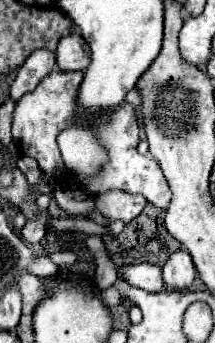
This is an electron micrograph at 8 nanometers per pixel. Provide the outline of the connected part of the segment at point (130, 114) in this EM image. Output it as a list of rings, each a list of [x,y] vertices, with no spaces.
[[[128,103],[124,107],[120,107],[118,111],[114,111],[112,115],[108,117],[98,117],[94,121],[94,129],[98,131],[100,135],[100,141],[102,145],[108,149],[108,155],[110,155],[110,161],[108,165],[100,171],[98,177],[94,177],[92,181],[88,181],[88,189],[92,193],[102,193],[102,191],[108,191],[108,189],[122,189],[122,191],[128,191],[128,193],[140,193],[144,195],[154,207],[166,211],[168,205],[170,205],[170,189],[168,189],[168,183],[162,175],[162,169],[158,165],[158,161],[154,157],[146,157],[146,155],[140,155],[138,149],[136,149],[136,143],[138,137],[140,137],[140,127],[138,127],[138,115],[136,115],[136,109],[132,109]]]

